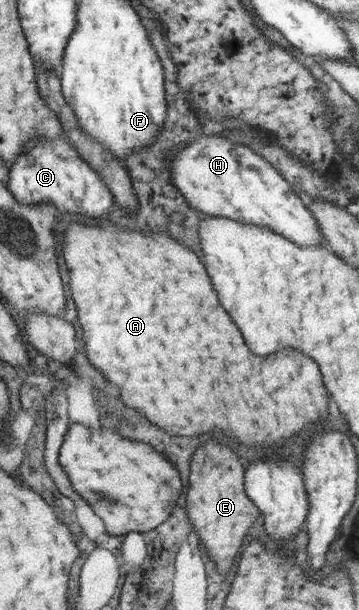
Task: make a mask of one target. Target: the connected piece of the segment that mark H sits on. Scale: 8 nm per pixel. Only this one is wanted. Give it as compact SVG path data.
M202 133L200 137L188 142L188 145L180 150L176 161L172 162L172 179L178 191L186 198L188 205L199 209L206 216L222 216L242 223L268 226L276 234L291 239L298 246L316 246L326 242L318 221L314 219L314 213L310 213L304 207L304 203L292 193L291 183L288 183L288 180L270 165L270 161L266 161L266 157L260 157L252 149L228 141L226 137Z

